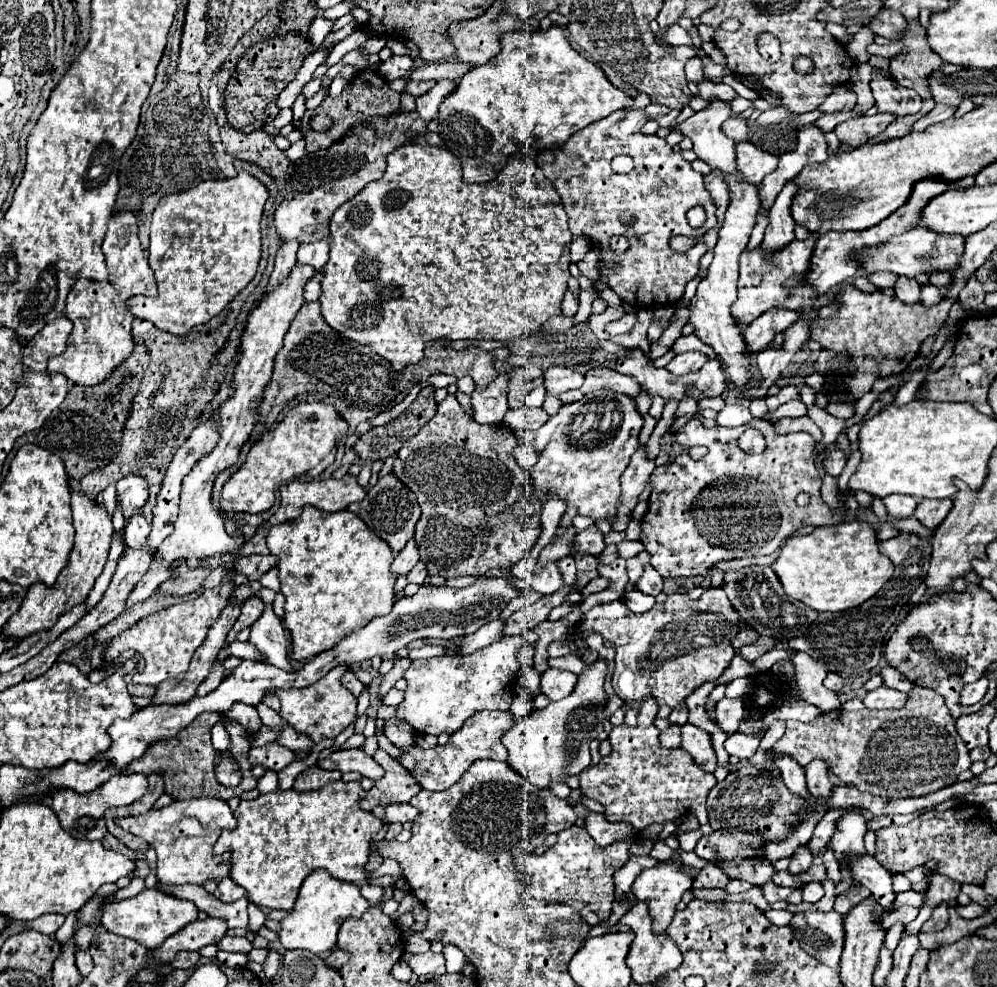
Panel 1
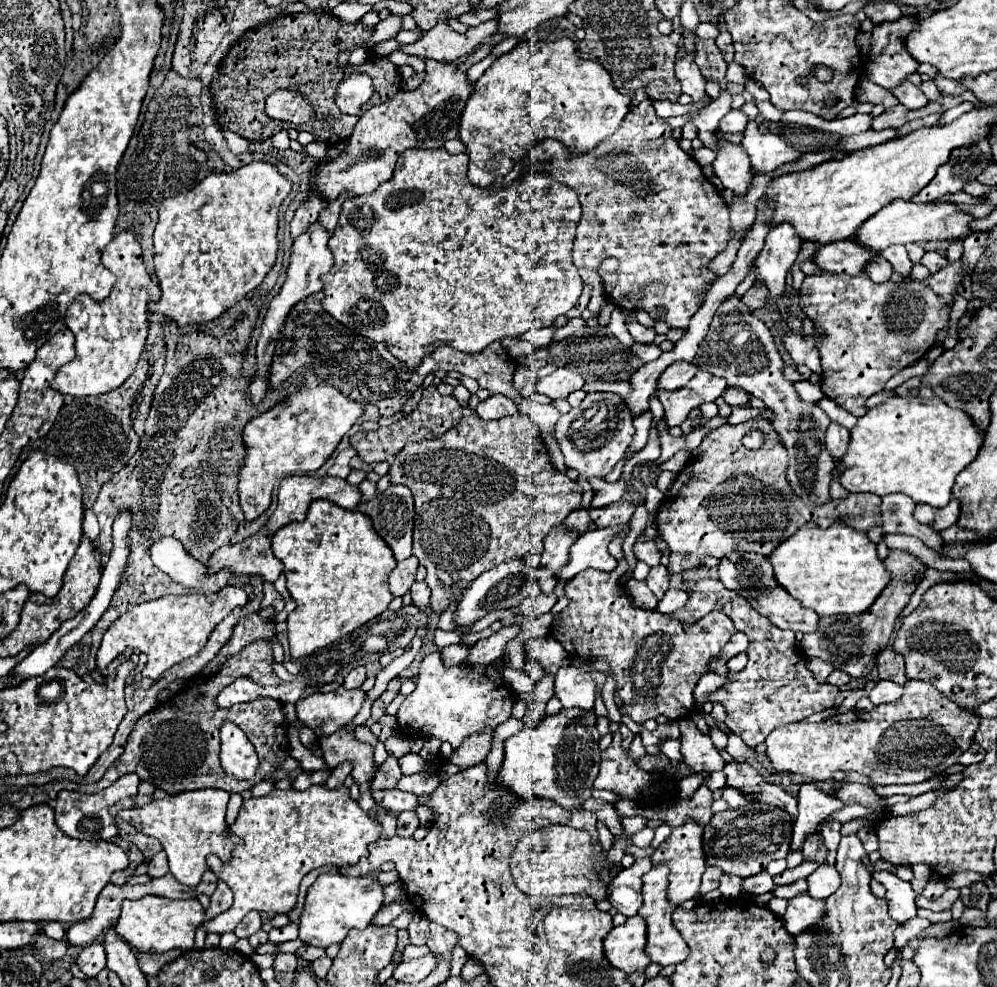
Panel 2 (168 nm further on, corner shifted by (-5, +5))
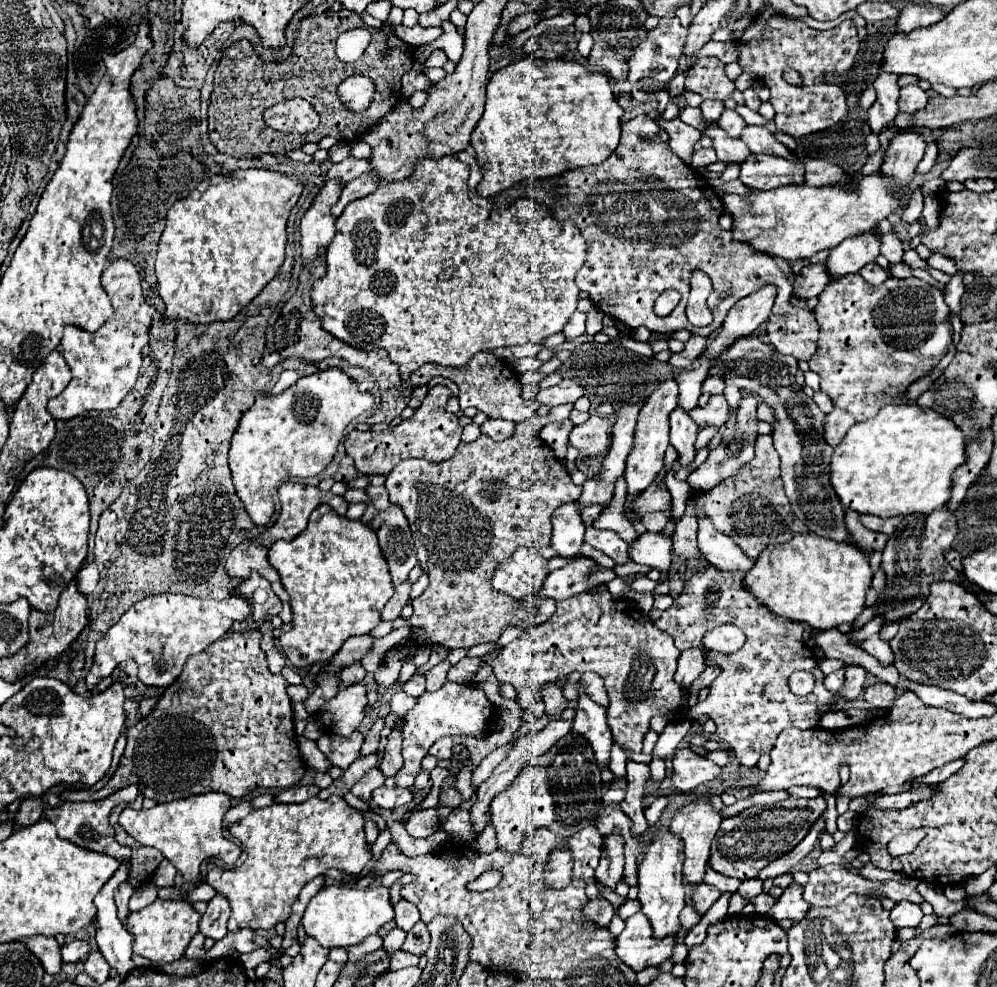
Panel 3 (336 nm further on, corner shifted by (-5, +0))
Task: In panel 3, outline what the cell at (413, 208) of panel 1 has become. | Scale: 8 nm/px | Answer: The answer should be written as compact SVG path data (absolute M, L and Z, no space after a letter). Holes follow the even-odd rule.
M444 157L444 159L422 159L416 163L414 173L408 179L382 183L372 195L366 195L362 199L352 201L344 213L336 219L336 237L332 239L326 263L328 271L322 279L314 283L312 289L312 311L322 321L322 329L334 335L336 339L348 343L350 347L362 349L362 351L376 351L386 349L390 355L390 361L400 367L402 379L408 379L418 367L424 363L438 363L438 365L450 365L450 367L462 367L472 359L478 351L492 351L498 347L512 347L512 345L526 345L526 343L542 343L546 337L560 333L572 313L576 311L580 289L574 283L576 271L584 265L586 259L586 243L580 235L578 227L572 219L568 221L556 221L550 211L542 205L538 205L532 199L516 199L516 203L502 211L486 211L470 203L468 199L468 165L458 161L456 157Z

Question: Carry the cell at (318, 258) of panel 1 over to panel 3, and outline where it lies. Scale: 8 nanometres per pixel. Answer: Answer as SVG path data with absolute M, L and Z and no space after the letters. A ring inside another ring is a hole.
M364 173L364 175L360 175L358 179L350 181L350 183L344 187L344 191L342 191L340 201L332 207L332 215L340 217L342 211L344 211L344 207L346 207L348 203L352 203L352 201L356 201L356 199L360 199L360 197L366 197L368 193L376 191L378 185L380 185L380 181L378 181L376 175L372 175L372 173Z

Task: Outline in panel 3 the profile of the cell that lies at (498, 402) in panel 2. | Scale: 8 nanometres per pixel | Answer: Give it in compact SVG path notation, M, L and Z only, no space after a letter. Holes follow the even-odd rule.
M488 419L480 429L484 435L488 435L494 441L504 441L504 439L510 439L514 435L514 423L508 423L504 419L502 421L500 419Z

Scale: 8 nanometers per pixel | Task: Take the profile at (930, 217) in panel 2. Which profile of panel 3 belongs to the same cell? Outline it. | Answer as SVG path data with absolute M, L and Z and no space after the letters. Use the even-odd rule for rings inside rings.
M872 231L856 239L846 239L830 251L826 259L826 271L832 281L842 279L844 275L858 273L866 263L874 261L880 255L880 241L870 233Z

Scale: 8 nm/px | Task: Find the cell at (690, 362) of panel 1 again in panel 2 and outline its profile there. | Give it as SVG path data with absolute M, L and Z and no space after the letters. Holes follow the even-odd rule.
M680 360L680 362L674 362L670 364L660 380L658 380L658 388L666 388L666 390L678 390L680 386L686 386L688 380L696 374L698 366L692 364L692 362L686 362L686 360Z

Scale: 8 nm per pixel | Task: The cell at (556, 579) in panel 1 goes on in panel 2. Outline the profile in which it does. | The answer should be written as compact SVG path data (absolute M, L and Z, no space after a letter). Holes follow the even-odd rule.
M558 526L556 530L552 530L552 534L548 534L548 538L544 540L544 554L542 554L540 568L556 576L568 564L570 546L572 542L576 542L576 538L578 534L564 530L564 526Z

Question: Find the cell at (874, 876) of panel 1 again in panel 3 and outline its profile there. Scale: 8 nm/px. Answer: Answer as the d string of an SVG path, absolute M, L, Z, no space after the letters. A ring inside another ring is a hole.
M900 901L892 909L890 919L898 929L900 927L918 927L918 923L922 921L922 909L920 909L920 905L914 905L910 901Z

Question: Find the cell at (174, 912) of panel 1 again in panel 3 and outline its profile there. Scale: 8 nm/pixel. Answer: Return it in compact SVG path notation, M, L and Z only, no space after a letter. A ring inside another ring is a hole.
M156 899L152 905L128 915L130 933L134 935L134 953L150 961L178 961L184 955L190 939L198 933L198 921L200 913L196 913L190 903Z

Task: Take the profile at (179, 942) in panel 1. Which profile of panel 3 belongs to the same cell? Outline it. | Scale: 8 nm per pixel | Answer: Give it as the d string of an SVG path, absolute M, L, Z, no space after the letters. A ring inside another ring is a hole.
M332 795L326 801L312 797L304 803L294 803L294 805L274 803L270 807L248 813L242 821L234 823L228 831L230 831L230 835L234 835L236 839L242 839L242 843L246 843L246 861L234 869L220 869L211 864L205 879L208 885L212 885L216 889L218 895L226 897L230 903L228 931L272 929L276 923L288 919L294 899L298 897L300 889L308 881L312 881L314 877L322 875L328 869L338 869L338 871L344 871L350 875L360 875L362 869L366 867L366 863L372 859L370 847L364 843L364 815L360 811L352 809L338 795Z

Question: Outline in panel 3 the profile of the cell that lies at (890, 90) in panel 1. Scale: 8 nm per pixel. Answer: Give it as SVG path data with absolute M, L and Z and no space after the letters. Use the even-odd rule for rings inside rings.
M908 85L904 89L900 89L900 111L902 113L916 113L920 109L924 109L928 103L928 95L926 91L920 89L920 85Z

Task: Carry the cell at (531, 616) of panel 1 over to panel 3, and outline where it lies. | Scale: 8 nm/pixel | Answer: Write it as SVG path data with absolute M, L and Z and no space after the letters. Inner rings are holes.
M464 657L464 659L460 659L456 665L450 667L446 679L448 679L448 681L454 681L454 683L470 683L472 677L474 677L474 673L476 673L480 667L482 667L482 663L480 663L478 657L476 657L476 659Z

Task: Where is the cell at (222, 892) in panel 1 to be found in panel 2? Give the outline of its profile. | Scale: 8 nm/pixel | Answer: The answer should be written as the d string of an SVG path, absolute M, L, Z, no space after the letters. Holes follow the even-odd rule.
M218 880L218 888L216 888L216 892L212 894L210 900L212 900L212 904L206 910L206 920L218 916L220 912L226 912L232 906L232 892L230 892L228 884L222 882L222 880Z

